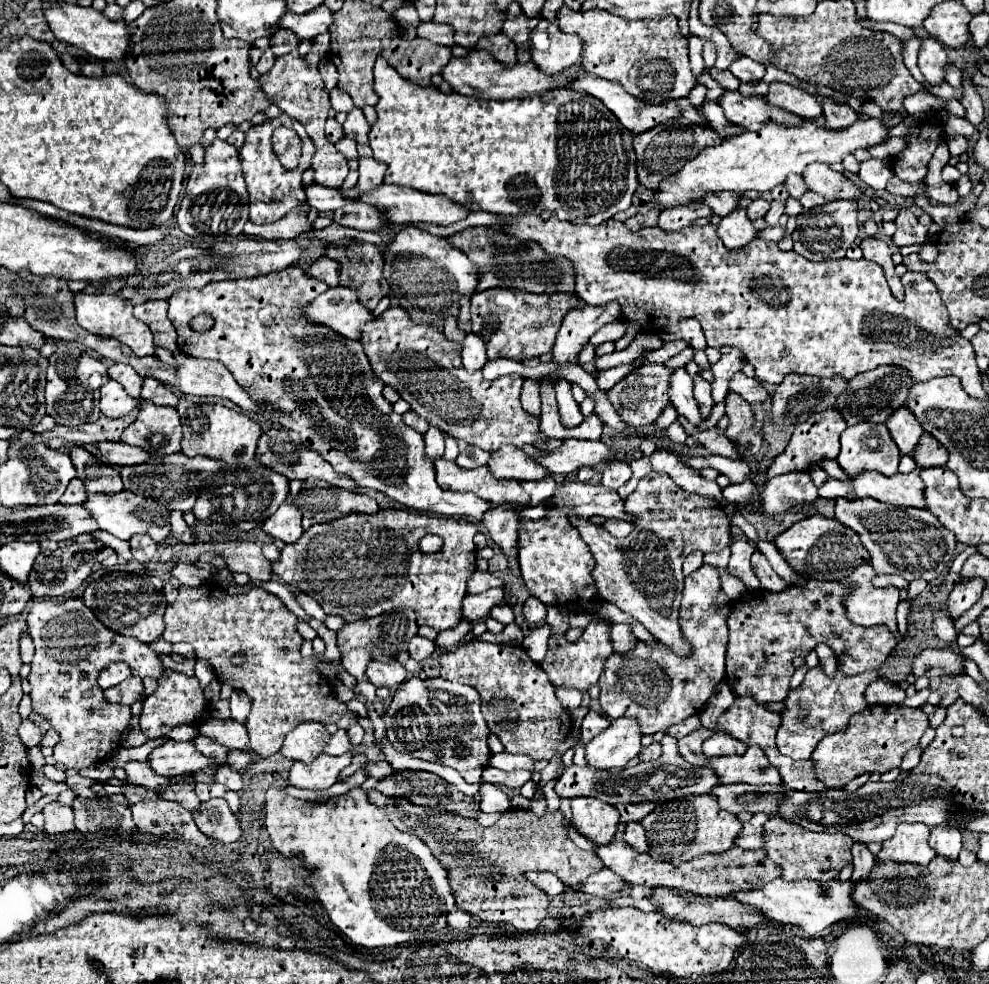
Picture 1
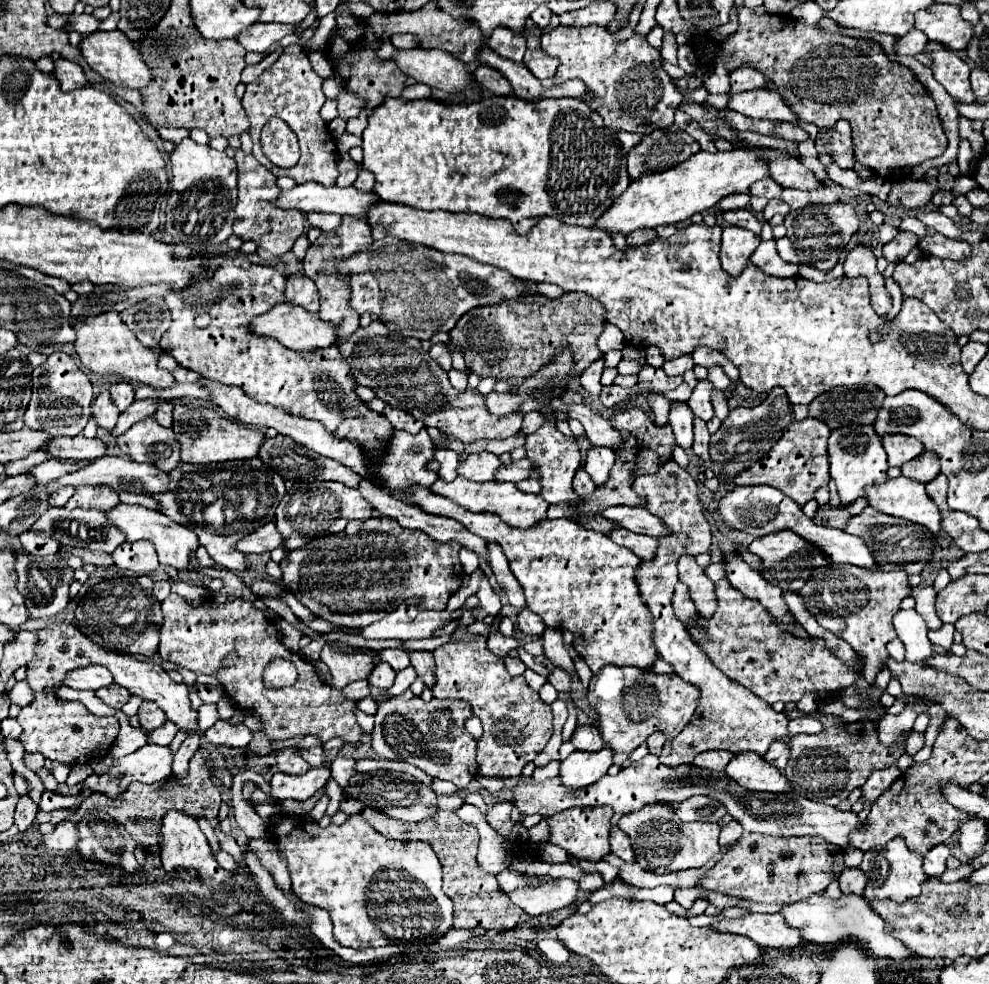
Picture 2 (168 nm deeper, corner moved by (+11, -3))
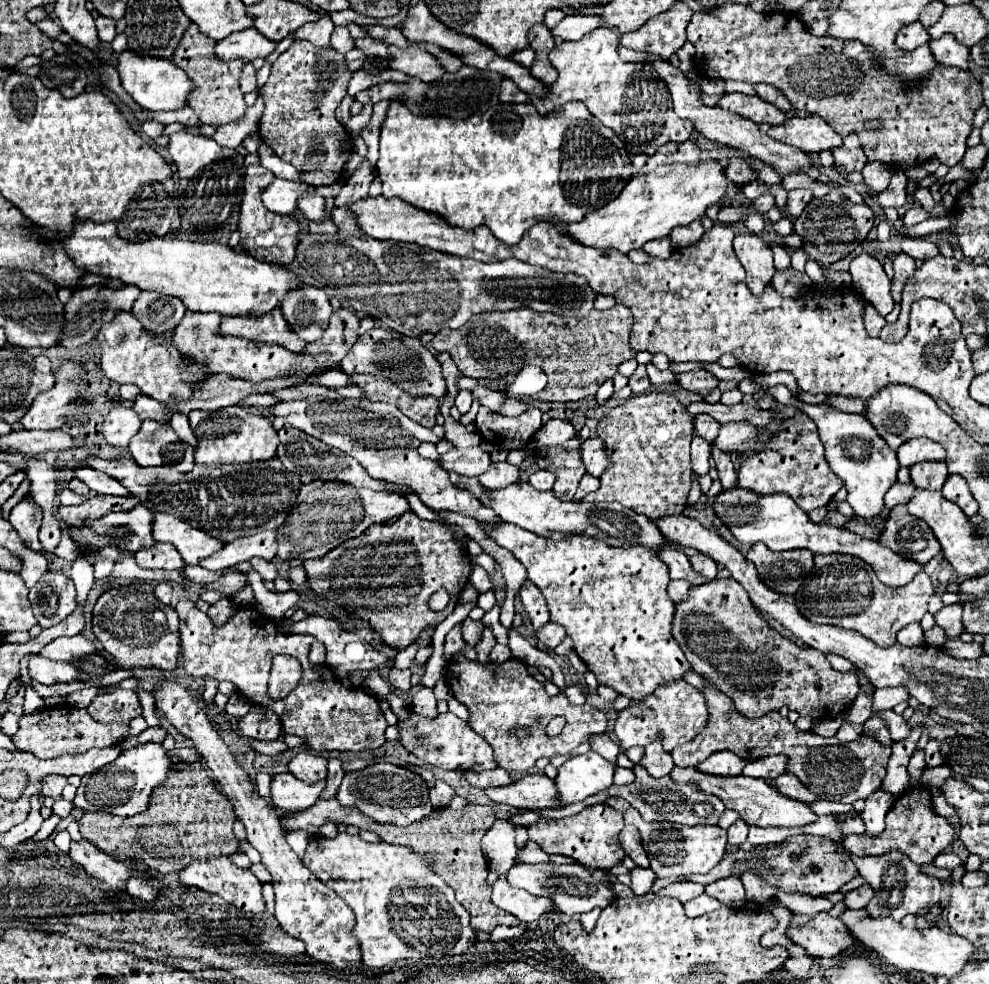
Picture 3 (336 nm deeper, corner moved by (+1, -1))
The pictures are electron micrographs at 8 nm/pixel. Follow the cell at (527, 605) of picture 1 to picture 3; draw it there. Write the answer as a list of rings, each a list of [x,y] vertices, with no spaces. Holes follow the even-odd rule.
[[[548,621],[546,625],[542,625],[538,631],[536,631],[536,639],[540,643],[544,643],[548,649],[554,649],[566,635],[566,629],[562,629],[562,625],[558,623],[552,623]]]

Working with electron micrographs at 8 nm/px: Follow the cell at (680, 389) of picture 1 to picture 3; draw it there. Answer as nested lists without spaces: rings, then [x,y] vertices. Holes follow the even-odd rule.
[[[694,435],[692,437],[692,469],[698,475],[706,475],[710,469],[708,461],[710,461],[710,443],[704,437]]]

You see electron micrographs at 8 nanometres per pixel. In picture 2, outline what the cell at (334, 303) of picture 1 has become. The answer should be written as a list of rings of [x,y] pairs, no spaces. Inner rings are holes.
[[[280,303],[276,307],[272,307],[272,311],[252,319],[248,323],[248,327],[252,329],[252,333],[272,337],[278,343],[282,343],[284,347],[294,349],[294,351],[314,351],[314,349],[330,347],[334,343],[334,339],[336,339],[336,325],[320,321],[318,313],[310,313],[310,311],[304,311],[302,307],[288,305],[288,303]]]

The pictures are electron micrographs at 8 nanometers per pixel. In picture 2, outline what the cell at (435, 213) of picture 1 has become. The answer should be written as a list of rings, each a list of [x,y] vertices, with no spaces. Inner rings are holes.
[[[302,183],[290,191],[282,191],[276,199],[276,207],[290,211],[322,211],[336,215],[368,217],[368,209],[378,201],[374,193],[360,193],[354,187],[324,187],[318,183]]]

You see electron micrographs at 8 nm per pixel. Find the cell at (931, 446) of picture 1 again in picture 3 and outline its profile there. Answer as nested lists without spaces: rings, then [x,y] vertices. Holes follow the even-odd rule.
[[[922,461],[922,463],[916,463],[910,467],[910,475],[912,475],[912,483],[916,487],[940,491],[948,477],[948,469],[946,469],[944,461]]]

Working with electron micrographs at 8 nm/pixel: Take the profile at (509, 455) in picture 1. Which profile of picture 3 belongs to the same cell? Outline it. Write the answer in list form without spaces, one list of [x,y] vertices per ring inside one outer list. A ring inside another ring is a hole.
[[[482,447],[472,449],[452,449],[446,455],[440,455],[440,467],[446,471],[456,471],[458,475],[480,477],[492,465],[492,459]]]

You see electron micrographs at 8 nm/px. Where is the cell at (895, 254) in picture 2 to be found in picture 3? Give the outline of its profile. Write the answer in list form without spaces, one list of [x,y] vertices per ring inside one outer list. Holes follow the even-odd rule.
[[[898,253],[894,259],[894,285],[892,285],[892,297],[898,303],[902,289],[904,289],[904,281],[914,273],[916,269],[916,261],[906,255],[906,253]]]

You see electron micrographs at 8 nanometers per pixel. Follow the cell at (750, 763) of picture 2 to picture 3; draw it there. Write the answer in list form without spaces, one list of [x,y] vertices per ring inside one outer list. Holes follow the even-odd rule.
[[[790,773],[778,775],[776,779],[772,779],[772,785],[774,785],[778,791],[782,791],[786,797],[794,797],[794,799],[798,799],[798,801],[812,803],[812,801],[818,799],[818,797],[814,797],[814,793],[810,793],[810,791],[798,781],[798,777],[794,777],[794,775],[790,775]]]

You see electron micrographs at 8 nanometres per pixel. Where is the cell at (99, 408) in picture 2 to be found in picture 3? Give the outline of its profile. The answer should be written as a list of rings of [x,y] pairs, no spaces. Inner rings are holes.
[[[118,405],[106,415],[102,433],[110,445],[128,447],[130,437],[134,437],[134,433],[140,429],[140,425],[142,425],[142,421],[132,409]]]

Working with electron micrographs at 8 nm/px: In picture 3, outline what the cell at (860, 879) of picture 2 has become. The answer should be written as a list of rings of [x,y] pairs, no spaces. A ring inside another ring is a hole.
[[[864,883],[858,889],[848,891],[846,897],[844,897],[844,903],[846,903],[848,909],[862,909],[862,907],[866,907],[870,903],[872,897],[874,897],[874,889],[868,883]]]

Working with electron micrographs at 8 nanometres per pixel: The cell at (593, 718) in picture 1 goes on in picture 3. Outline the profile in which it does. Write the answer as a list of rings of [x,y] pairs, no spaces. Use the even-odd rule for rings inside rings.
[[[606,733],[592,735],[592,737],[588,739],[588,743],[590,743],[592,751],[596,751],[596,753],[600,753],[602,757],[606,757],[608,761],[616,763],[616,757],[618,757],[620,749],[618,749],[618,743],[616,743],[614,739],[610,739]]]

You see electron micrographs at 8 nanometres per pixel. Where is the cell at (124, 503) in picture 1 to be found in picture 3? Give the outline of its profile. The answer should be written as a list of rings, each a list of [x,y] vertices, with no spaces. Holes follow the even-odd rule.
[[[154,513],[152,537],[156,541],[172,543],[186,565],[198,565],[202,557],[210,557],[224,545],[216,537],[210,537],[204,531],[190,527],[186,521],[168,513]]]

